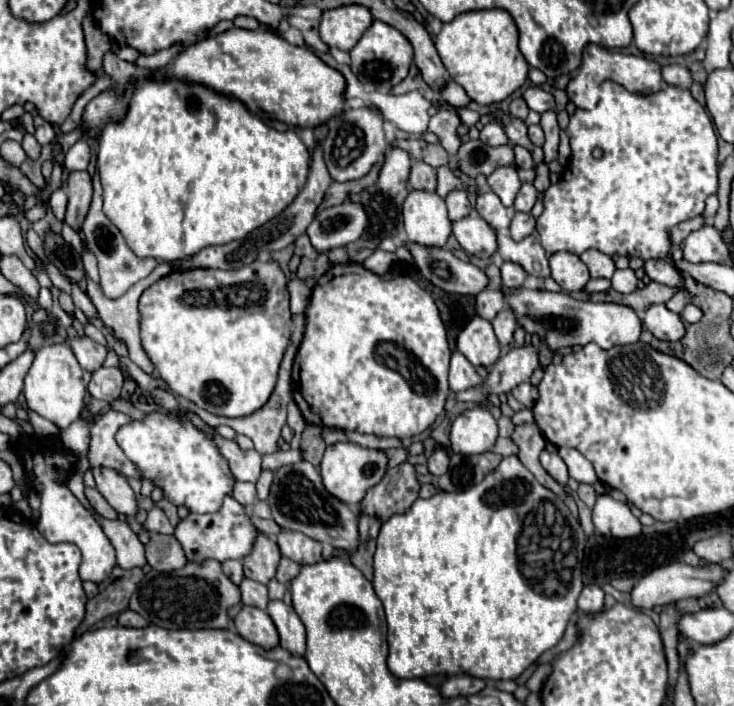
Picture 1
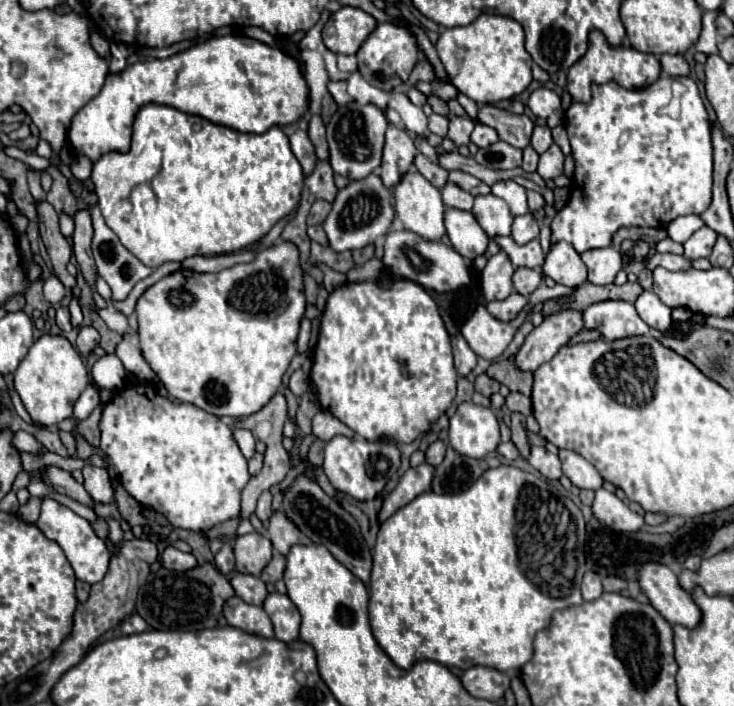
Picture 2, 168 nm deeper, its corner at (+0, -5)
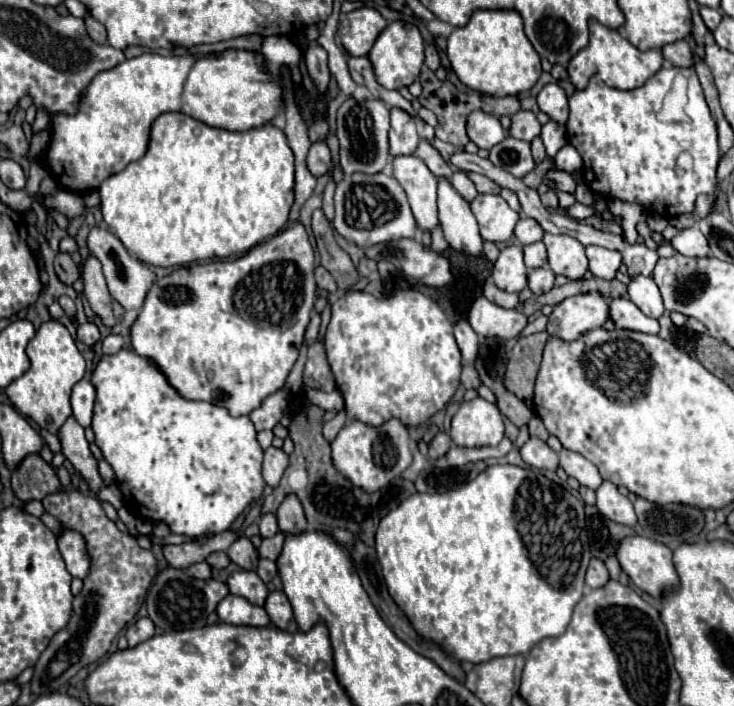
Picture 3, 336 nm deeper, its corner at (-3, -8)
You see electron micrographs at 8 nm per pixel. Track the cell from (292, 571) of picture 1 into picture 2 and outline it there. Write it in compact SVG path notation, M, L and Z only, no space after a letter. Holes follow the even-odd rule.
M273 556L269 560L269 564L263 568L261 572L261 580L263 582L277 582L283 578L285 572L285 558L283 556Z

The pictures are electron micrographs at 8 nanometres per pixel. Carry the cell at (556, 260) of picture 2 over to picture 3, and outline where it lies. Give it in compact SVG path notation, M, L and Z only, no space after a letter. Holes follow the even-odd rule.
M544 233L544 245L548 249L548 265L554 275L564 275L570 281L584 277L584 273L588 271L588 259L580 241L568 235Z

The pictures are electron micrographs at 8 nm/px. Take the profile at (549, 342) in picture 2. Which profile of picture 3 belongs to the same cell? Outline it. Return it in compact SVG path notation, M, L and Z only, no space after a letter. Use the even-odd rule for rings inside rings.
M600 293L568 297L554 307L548 317L546 331L562 341L576 341L584 333L598 329L608 319L608 299Z

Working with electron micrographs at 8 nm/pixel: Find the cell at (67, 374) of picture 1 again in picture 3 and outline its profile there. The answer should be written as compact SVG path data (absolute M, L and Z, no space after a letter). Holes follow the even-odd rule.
M54 319L44 323L36 331L34 339L26 347L26 353L32 365L22 377L18 377L16 381L12 381L12 385L6 387L6 395L12 401L12 405L18 409L18 413L32 419L40 427L52 429L52 433L56 433L60 425L64 425L64 421L72 415L70 393L72 387L84 377L86 361L78 351L74 339L70 337L68 329Z

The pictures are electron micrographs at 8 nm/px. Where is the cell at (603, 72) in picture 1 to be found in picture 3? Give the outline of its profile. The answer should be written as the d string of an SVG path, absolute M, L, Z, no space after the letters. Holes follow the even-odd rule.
M590 21L590 43L569 62L567 72L569 79L576 89L584 89L590 78L598 73L608 87L616 89L638 89L652 75L656 75L662 67L662 53L658 49L638 51L628 39L624 39L618 31L600 25L598 21Z

